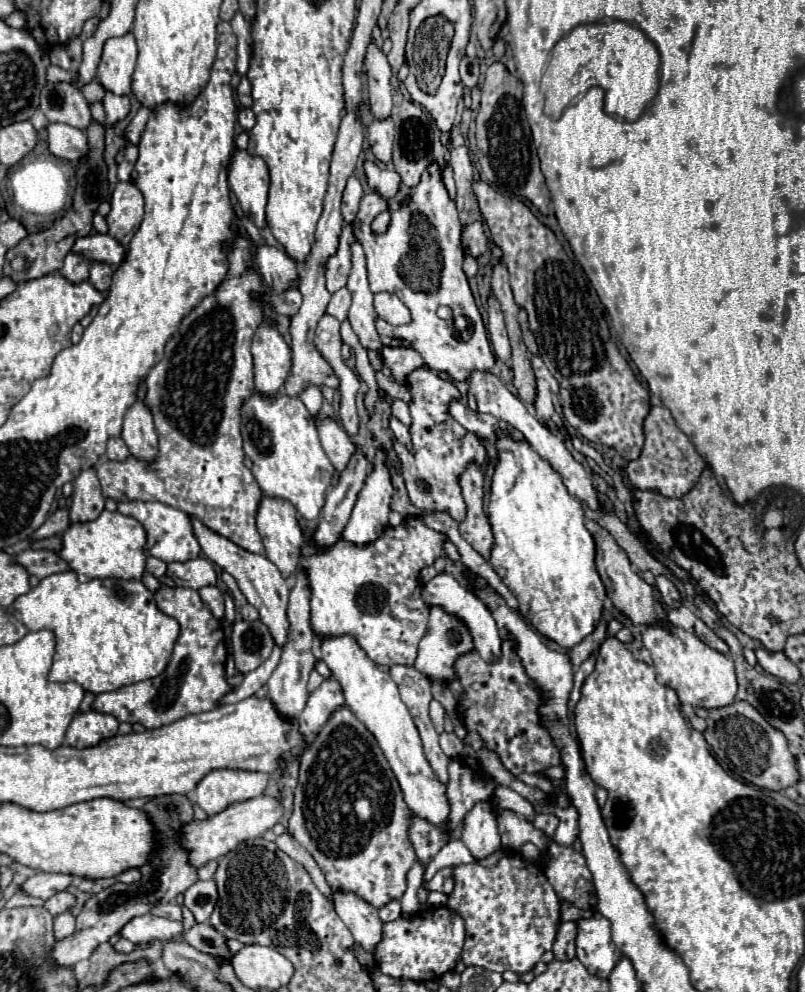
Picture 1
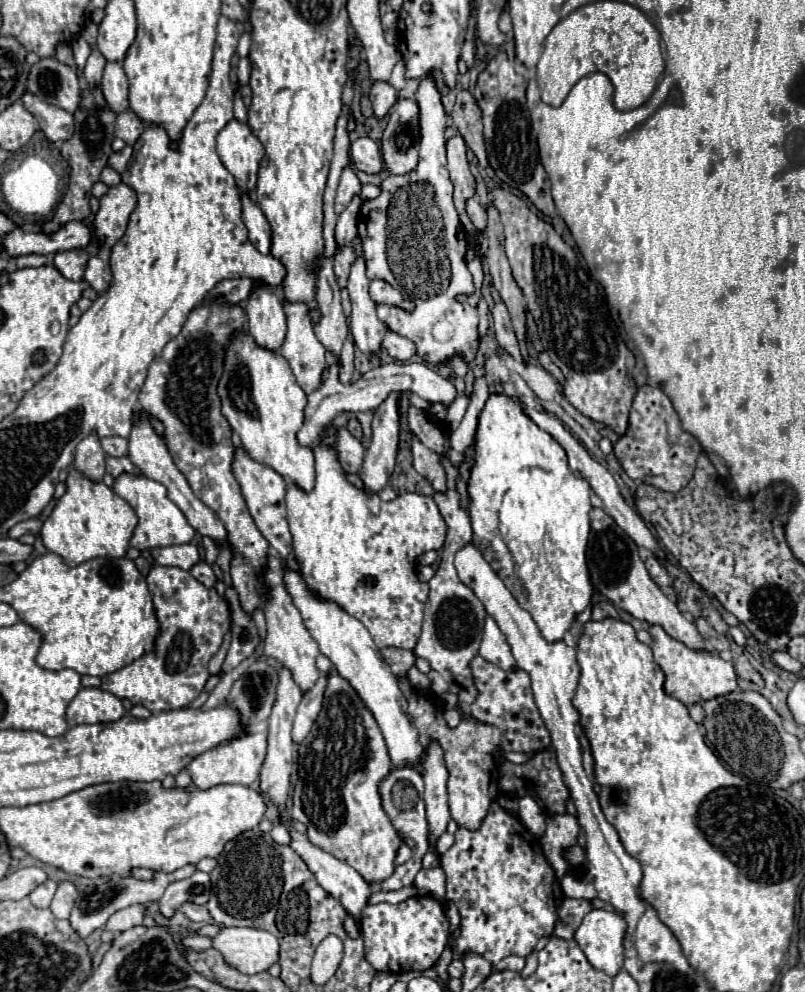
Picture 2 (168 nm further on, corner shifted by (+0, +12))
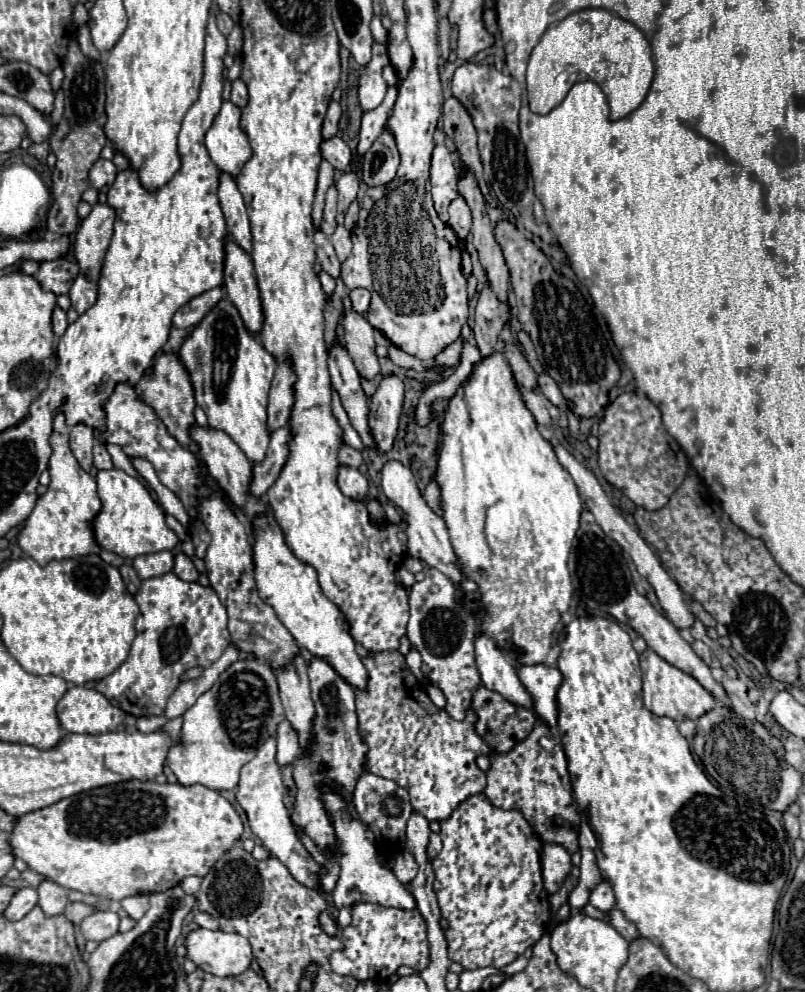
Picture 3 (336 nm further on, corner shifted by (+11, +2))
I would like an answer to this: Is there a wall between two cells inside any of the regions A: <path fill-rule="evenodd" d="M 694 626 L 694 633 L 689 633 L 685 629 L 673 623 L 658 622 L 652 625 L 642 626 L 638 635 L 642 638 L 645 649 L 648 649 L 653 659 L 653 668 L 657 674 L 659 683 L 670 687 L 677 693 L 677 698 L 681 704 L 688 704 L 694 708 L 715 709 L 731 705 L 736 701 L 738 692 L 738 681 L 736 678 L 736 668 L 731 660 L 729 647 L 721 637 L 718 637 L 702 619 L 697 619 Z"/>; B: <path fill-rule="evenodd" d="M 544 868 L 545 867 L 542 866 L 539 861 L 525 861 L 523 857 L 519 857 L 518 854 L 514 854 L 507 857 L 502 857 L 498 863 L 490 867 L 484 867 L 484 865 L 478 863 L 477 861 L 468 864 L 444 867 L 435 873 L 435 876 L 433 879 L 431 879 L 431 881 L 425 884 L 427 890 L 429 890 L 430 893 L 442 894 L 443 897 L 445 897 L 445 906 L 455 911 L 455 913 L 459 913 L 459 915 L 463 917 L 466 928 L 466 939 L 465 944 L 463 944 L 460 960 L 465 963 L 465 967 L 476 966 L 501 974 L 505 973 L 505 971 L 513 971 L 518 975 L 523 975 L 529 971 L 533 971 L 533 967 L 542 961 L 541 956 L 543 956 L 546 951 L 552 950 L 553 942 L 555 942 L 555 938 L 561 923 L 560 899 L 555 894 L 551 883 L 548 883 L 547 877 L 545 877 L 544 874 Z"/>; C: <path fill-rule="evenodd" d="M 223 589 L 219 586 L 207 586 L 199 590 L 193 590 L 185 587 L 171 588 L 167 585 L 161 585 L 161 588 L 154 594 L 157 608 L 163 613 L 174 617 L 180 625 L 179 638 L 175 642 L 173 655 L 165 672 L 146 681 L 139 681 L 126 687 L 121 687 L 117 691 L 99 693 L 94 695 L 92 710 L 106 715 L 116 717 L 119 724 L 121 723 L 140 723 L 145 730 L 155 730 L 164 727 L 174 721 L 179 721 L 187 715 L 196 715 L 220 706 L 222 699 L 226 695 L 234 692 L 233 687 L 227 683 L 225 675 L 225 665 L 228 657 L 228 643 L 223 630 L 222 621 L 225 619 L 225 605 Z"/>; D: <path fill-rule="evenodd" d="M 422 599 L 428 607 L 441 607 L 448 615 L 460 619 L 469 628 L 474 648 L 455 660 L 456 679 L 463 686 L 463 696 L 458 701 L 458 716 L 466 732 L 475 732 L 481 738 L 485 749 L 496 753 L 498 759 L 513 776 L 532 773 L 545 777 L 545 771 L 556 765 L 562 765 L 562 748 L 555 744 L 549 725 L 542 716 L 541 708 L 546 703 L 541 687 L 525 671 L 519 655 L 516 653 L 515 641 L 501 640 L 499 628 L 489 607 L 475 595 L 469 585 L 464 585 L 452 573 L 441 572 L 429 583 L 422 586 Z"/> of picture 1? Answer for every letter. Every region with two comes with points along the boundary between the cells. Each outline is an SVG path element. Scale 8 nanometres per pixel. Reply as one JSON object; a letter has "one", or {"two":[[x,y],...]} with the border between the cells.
{"A":{"two":[[694,632],[700,640],[727,656]]},"B":{"two":[[455,866],[453,870],[454,888],[445,899]]},"C":{"two":[[198,590],[199,598],[203,605],[221,621]]},"D":{"two":[[502,640],[498,656],[490,662],[484,659],[475,648]]}}

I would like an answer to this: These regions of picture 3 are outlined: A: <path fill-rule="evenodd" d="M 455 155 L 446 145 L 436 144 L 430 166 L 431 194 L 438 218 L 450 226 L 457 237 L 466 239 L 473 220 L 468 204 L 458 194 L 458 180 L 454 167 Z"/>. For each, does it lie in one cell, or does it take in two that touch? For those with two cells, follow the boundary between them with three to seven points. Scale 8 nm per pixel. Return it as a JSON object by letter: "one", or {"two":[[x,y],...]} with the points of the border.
{"A":{"two":[[458,195],[448,206],[447,224]]}}

